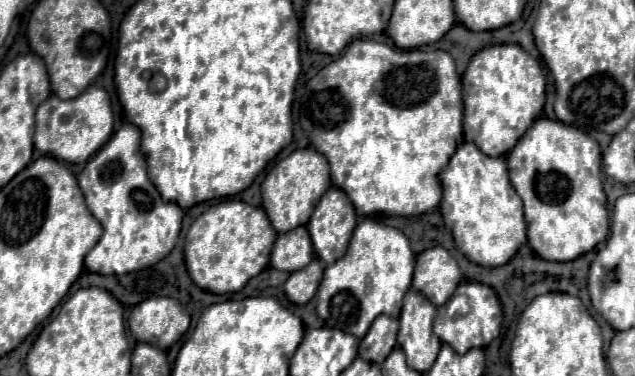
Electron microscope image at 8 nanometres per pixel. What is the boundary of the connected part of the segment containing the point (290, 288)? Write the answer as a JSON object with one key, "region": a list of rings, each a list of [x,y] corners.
{"region":[[[317,258],[311,260],[305,268],[293,272],[285,282],[285,294],[289,302],[307,304],[317,292],[321,276],[323,276],[323,264]]]}

